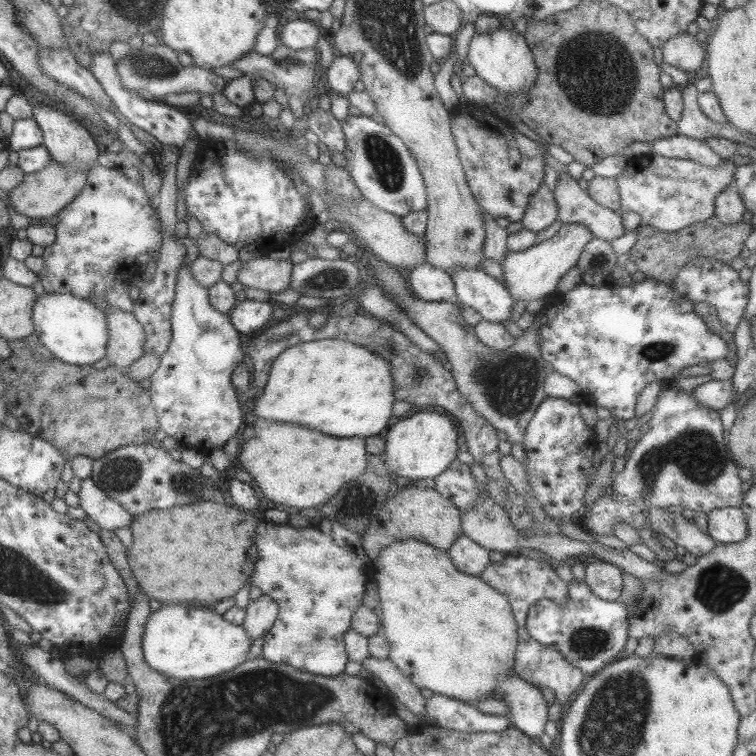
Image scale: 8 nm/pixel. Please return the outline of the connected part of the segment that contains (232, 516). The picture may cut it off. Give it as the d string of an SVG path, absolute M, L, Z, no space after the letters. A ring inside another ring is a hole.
M216 501L135 515L129 526L134 544L127 548L127 559L139 588L152 600L188 602L199 608L211 608L222 598L236 596L254 572L256 528L264 520L262 516L264 512L254 515ZM154 526L160 526L164 536L154 536Z

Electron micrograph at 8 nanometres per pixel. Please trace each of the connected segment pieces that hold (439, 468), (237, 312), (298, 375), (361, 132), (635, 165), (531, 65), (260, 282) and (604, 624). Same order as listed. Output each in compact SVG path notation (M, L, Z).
M426 410L400 420L386 434L385 453L389 472L418 482L422 479L436 479L457 459L458 431L452 421L438 410Z
M245 299L234 307L229 313L231 323L236 330L243 335L250 334L254 330L266 328L271 324L272 311L275 303L269 301L256 301Z
M323 338L283 350L274 360L263 394L253 400L254 416L300 424L336 438L376 436L392 416L389 362L363 346Z
M365 115L348 116L342 123L342 129L347 142L343 152L348 162L346 169L350 171L362 197L399 217L427 208L424 177L415 156L402 139L392 134L385 125Z
M654 154L632 159L625 171L617 177L621 196L619 212L637 212L642 218L641 224L653 226L664 234L708 220L715 215L716 195L728 185L733 185L736 166L732 158L726 159L718 168Z
M496 29L490 33L475 34L470 41L466 63L476 70L476 74L493 86L497 91L507 94L529 92L538 78L538 68L532 50L526 43L525 36L516 30Z
M271 256L248 260L238 270L237 282L248 288L259 288L266 292L282 292L290 286L293 263Z
M573 579L568 584L568 603L564 607L560 607L549 599L538 600L528 612L526 628L533 639L538 640L540 644L549 649L562 652L566 660L581 668L583 673L589 677L624 655L624 645L629 636L628 612L626 606L620 602L602 600L592 594L590 587L584 581Z

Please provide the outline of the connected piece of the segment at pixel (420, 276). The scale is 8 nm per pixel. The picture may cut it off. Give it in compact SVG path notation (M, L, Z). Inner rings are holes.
M424 263L410 271L408 280L416 297L426 301L456 302L454 281L444 270Z

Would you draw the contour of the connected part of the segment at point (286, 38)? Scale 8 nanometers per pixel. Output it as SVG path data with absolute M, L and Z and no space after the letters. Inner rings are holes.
M300 17L298 20L290 20L284 24L279 32L279 42L293 50L316 48L318 39L322 37L320 28L316 22Z

